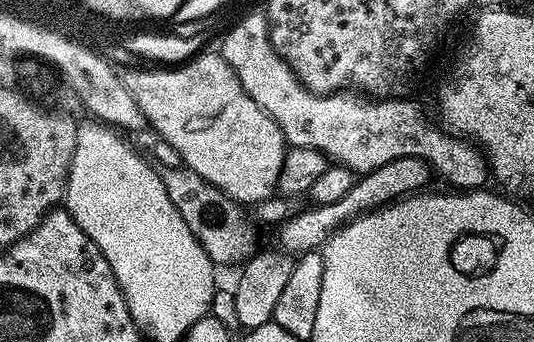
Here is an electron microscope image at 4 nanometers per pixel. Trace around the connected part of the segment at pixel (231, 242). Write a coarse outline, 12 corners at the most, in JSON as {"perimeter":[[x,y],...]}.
{"perimeter":[[188,167],[169,199],[212,263],[239,265],[257,233],[240,204]]}

